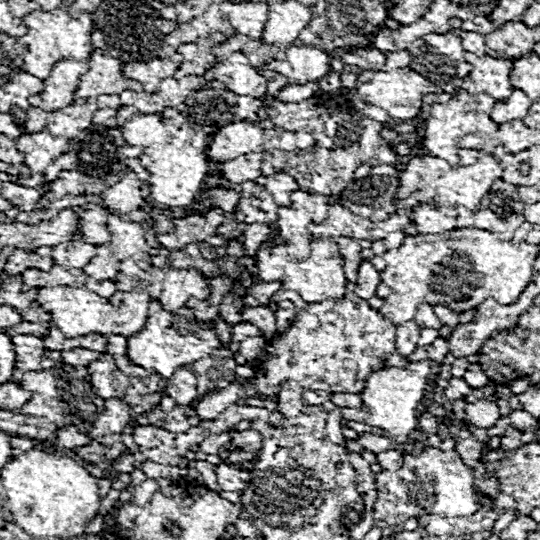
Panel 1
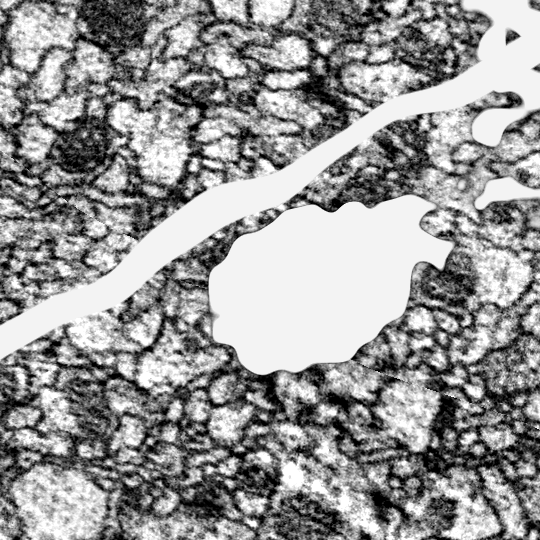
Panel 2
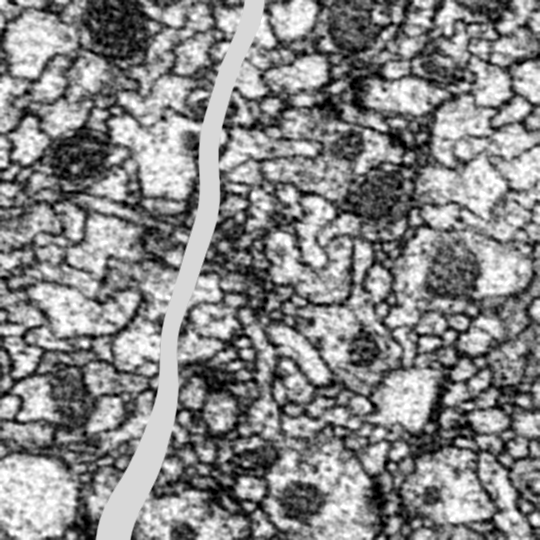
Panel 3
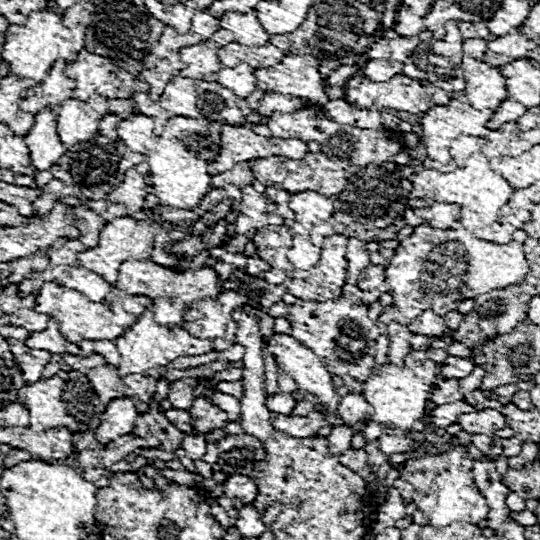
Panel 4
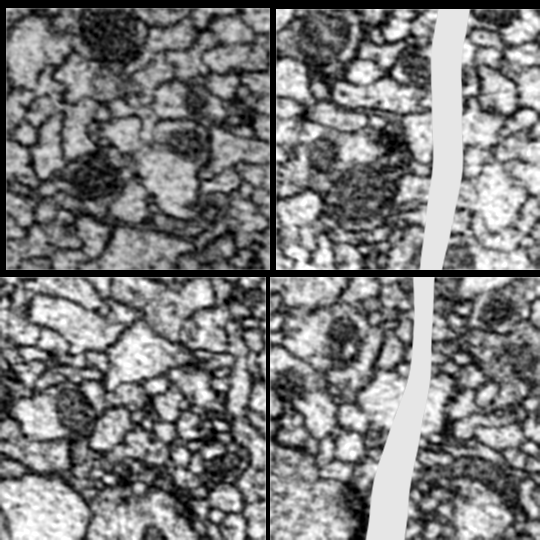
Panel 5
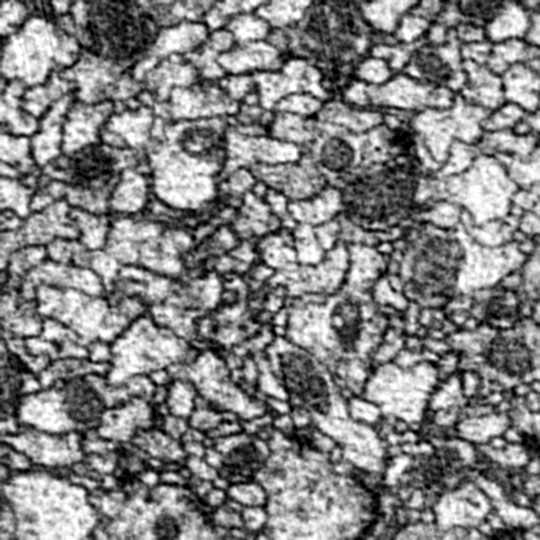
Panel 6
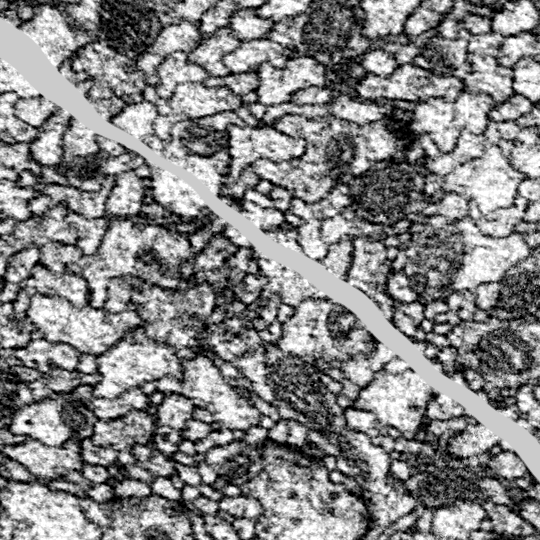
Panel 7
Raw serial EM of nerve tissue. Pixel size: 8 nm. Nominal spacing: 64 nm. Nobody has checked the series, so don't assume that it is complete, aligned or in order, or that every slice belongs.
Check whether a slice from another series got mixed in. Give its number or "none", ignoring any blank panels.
none

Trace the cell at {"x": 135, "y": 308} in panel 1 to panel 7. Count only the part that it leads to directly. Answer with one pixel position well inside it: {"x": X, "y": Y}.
{"x": 89, "y": 331}

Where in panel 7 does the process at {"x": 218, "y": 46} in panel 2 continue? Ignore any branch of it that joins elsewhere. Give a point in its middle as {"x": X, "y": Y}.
{"x": 239, "y": 85}

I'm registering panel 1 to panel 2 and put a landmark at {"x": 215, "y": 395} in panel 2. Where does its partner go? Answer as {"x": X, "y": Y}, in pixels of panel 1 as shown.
{"x": 201, "y": 378}

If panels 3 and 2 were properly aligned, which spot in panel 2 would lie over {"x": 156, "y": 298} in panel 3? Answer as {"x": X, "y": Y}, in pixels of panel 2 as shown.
{"x": 179, "y": 318}

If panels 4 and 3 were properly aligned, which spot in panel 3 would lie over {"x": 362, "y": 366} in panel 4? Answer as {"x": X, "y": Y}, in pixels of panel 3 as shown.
{"x": 371, "y": 369}

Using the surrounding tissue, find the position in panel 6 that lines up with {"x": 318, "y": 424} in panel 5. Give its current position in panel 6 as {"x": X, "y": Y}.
{"x": 327, "y": 416}

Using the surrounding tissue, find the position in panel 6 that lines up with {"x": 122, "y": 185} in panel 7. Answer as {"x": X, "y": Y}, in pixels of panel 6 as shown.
{"x": 124, "y": 182}

